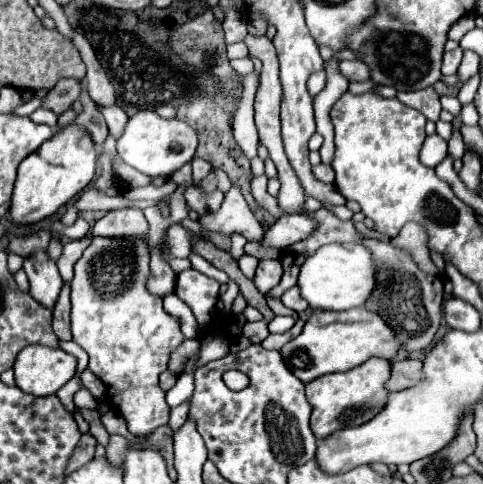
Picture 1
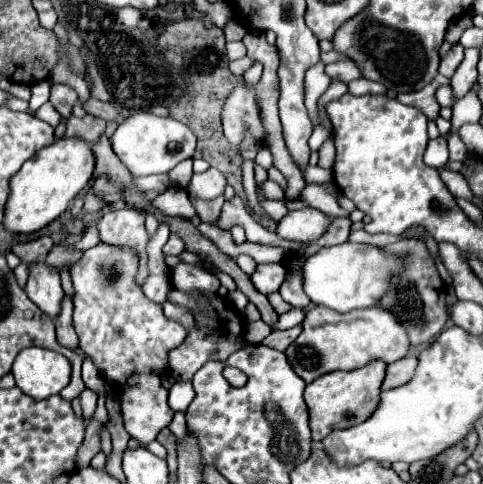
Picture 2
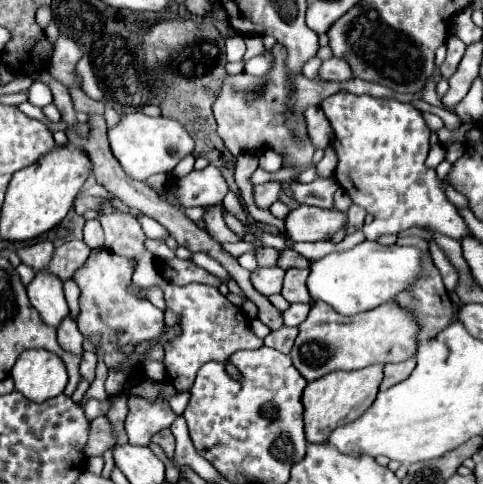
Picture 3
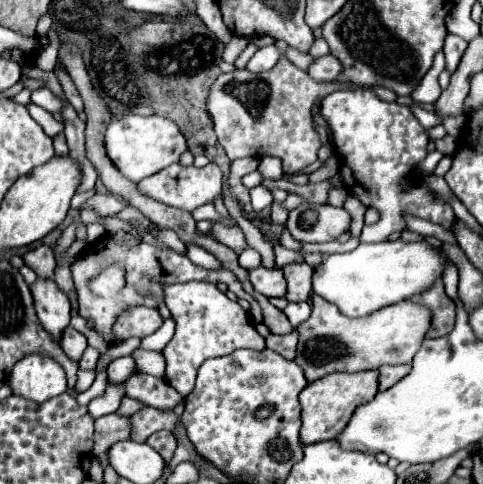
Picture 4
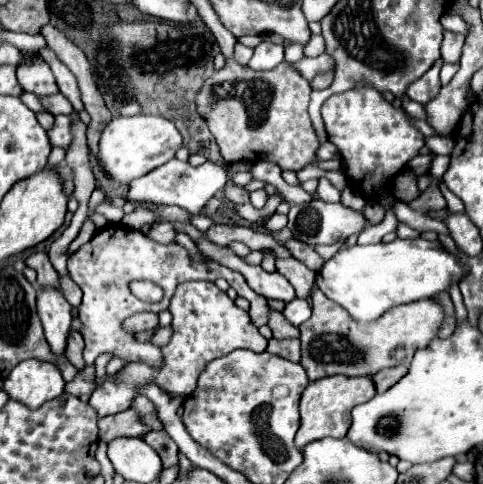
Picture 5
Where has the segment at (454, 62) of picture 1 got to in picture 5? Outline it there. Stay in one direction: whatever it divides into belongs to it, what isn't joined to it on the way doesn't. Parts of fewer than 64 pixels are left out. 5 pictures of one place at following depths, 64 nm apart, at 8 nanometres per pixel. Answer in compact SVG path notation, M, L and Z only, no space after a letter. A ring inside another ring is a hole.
M444 32L444 40L442 40L442 58L444 58L444 62L458 64L462 48L464 48L464 36L454 34L454 32Z

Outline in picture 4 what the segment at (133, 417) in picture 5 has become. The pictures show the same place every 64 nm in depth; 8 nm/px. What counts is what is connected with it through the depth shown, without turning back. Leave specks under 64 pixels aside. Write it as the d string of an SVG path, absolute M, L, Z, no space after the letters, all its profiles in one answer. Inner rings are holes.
M118 414L102 416L94 422L94 456L102 456L108 452L108 448L120 440L126 440L130 436L130 422L128 418L122 418Z

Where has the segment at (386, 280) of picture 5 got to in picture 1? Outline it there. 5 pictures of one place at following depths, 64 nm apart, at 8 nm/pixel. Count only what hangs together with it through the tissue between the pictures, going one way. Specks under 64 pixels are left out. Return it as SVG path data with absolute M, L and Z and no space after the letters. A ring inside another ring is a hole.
M326 244L302 264L298 288L312 310L350 310L362 306L374 288L372 256L360 244Z

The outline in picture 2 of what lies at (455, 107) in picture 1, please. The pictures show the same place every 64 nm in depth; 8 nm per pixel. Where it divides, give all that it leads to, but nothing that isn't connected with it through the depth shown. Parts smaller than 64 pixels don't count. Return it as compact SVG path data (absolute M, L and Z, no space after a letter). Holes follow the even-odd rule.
M440 86L438 92L436 92L436 100L438 100L438 104L444 106L444 108L452 108L454 102L456 102L456 98L454 98L450 86Z

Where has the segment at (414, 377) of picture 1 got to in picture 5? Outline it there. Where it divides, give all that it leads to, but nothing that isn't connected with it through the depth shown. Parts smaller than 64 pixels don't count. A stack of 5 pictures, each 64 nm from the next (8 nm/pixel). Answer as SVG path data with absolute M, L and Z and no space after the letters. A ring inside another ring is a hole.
M394 366L394 368L384 368L372 376L376 392L386 392L390 386L394 386L404 374L408 372L406 366Z

